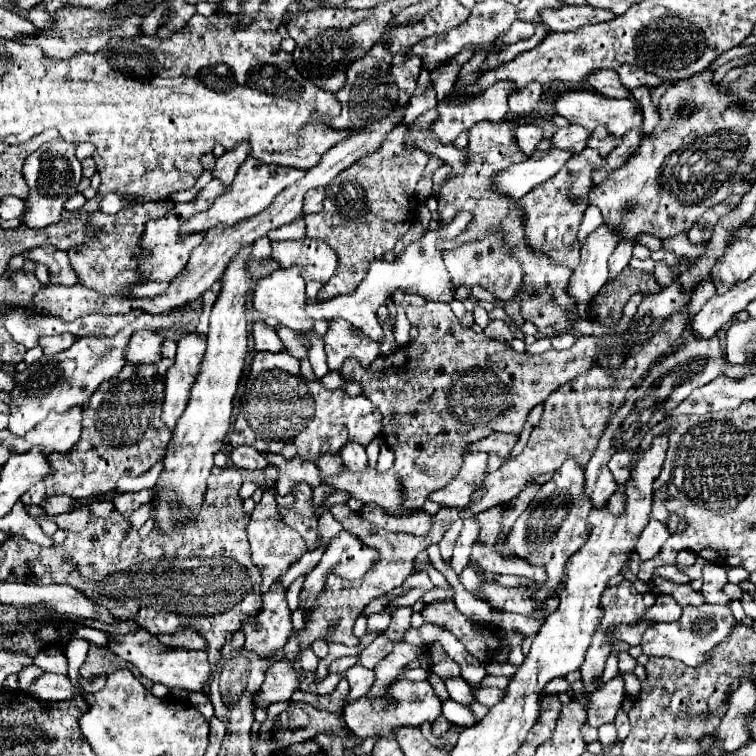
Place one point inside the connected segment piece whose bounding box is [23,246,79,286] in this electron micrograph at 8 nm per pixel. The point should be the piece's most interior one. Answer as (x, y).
(56, 261)

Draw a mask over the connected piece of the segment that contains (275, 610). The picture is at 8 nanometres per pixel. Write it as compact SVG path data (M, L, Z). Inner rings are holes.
M279 580L263 594L261 612L253 618L247 618L241 630L245 632L245 648L249 652L257 652L259 656L273 656L287 644L287 638L293 634L293 622L291 622L291 610L287 606L287 588L283 588Z

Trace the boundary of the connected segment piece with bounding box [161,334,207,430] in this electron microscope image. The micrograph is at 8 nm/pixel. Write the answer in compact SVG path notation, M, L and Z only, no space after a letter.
M187 334L177 344L177 356L175 364L167 370L165 376L165 402L163 402L163 414L161 420L173 430L175 422L183 414L191 386L195 384L195 378L199 374L199 366L203 362L205 352L205 338L199 334Z

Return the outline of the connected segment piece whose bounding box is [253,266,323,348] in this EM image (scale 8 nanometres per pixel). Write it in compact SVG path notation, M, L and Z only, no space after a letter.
M279 268L271 272L269 276L261 278L257 282L257 288L253 292L253 308L259 310L265 316L273 316L279 320L279 324L291 328L291 330L301 330L311 334L311 348L317 344L323 344L321 336L313 330L313 320L305 314L305 304L307 304L307 294L305 294L305 280L299 272L299 268Z

